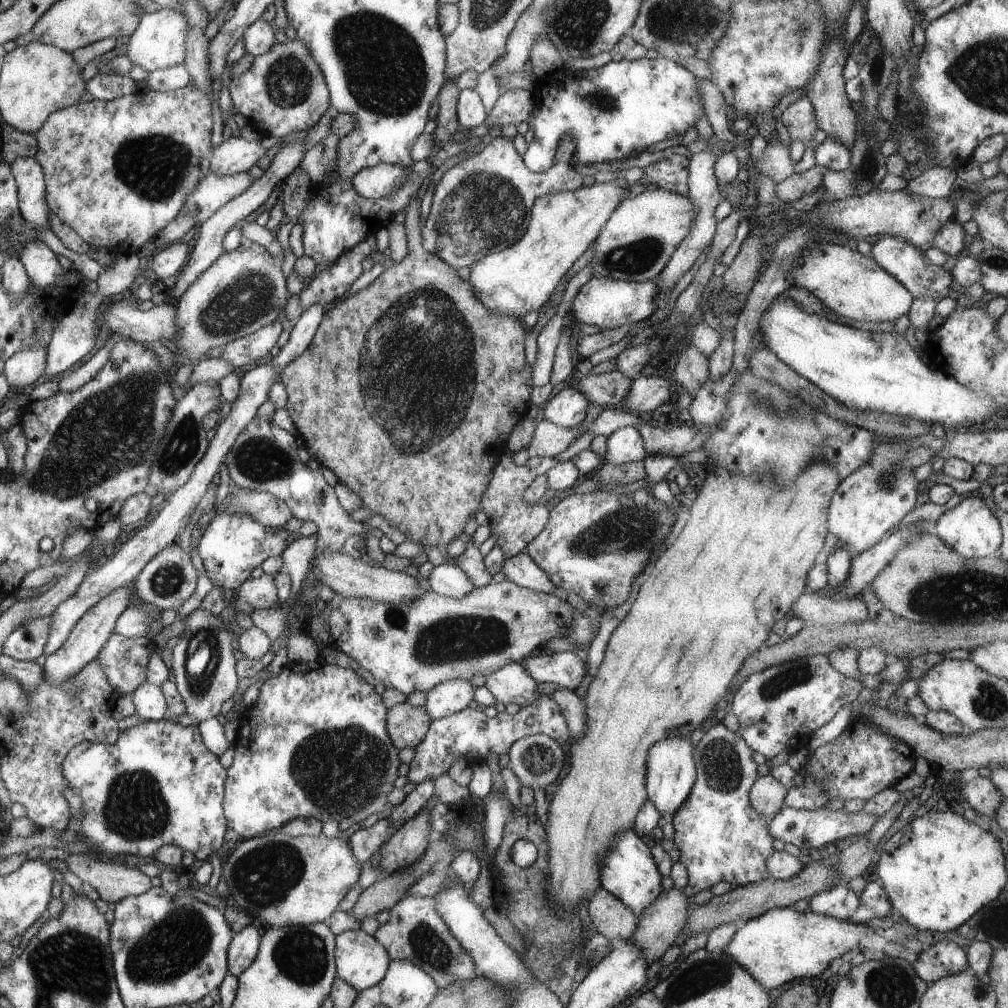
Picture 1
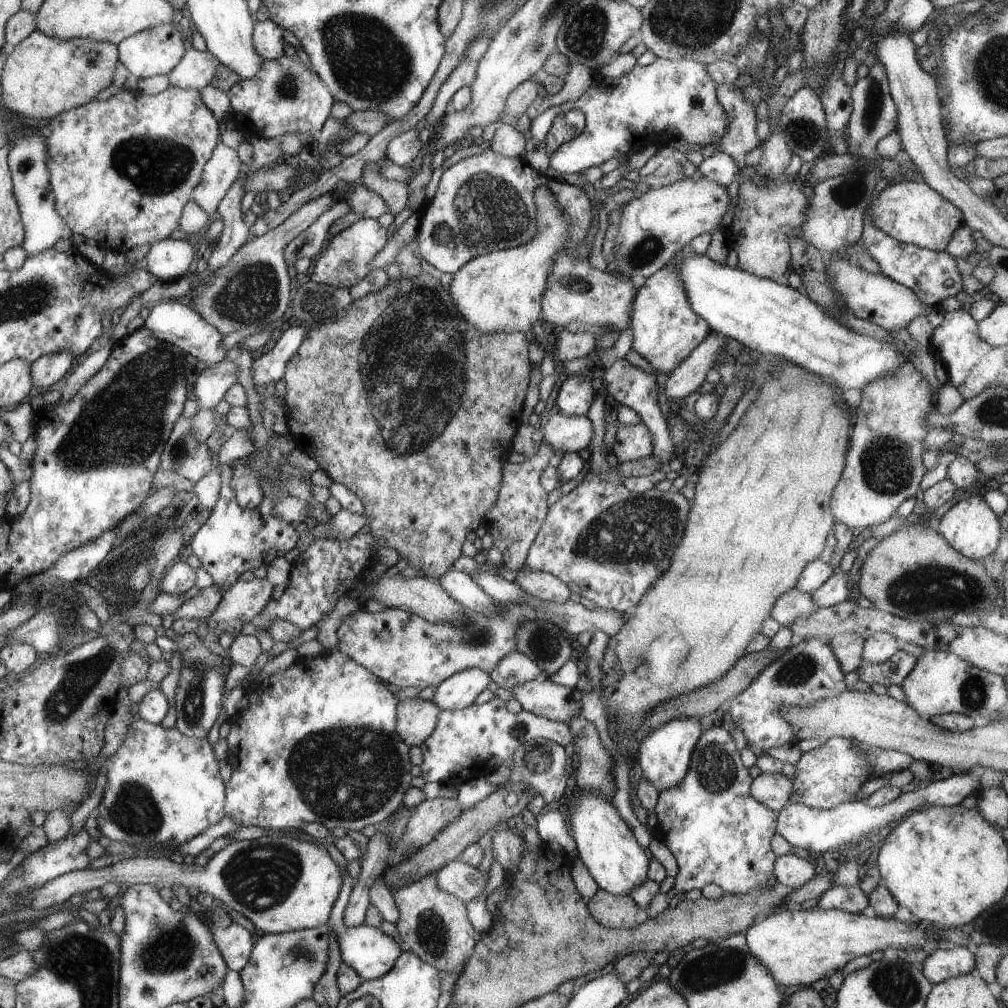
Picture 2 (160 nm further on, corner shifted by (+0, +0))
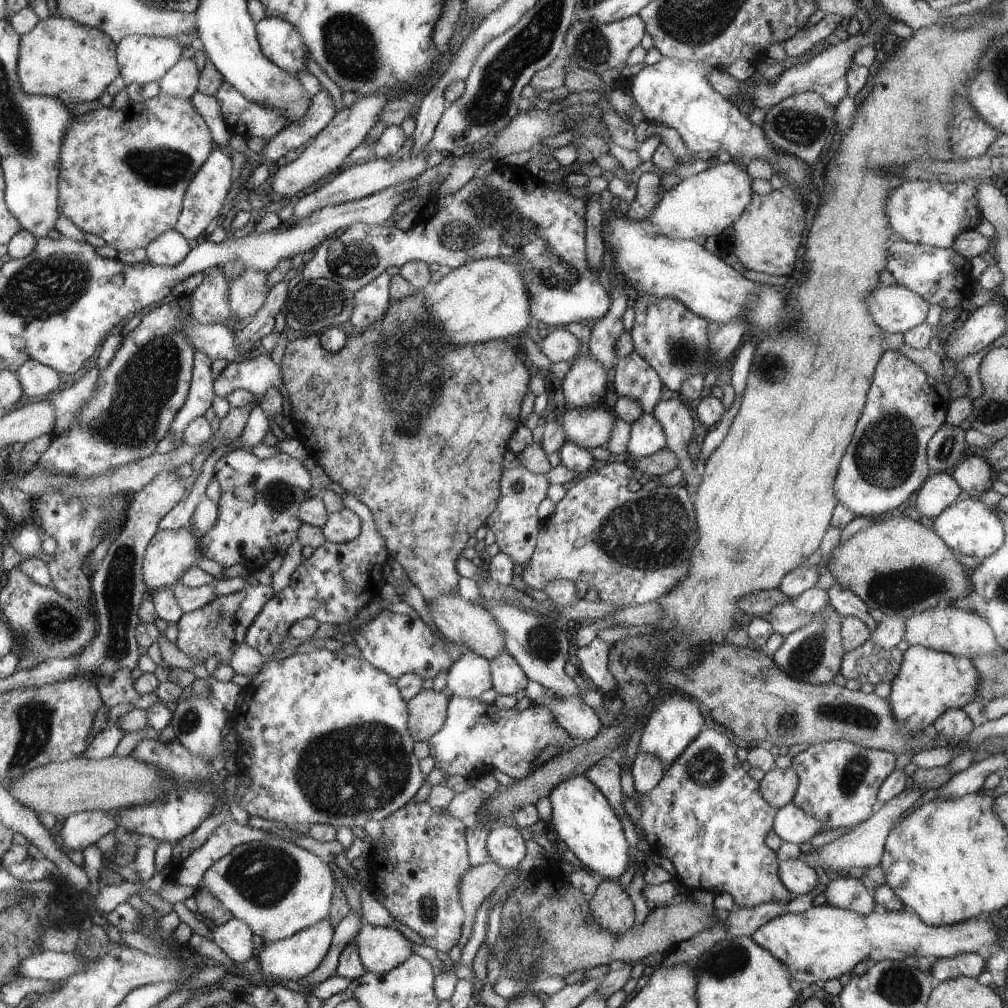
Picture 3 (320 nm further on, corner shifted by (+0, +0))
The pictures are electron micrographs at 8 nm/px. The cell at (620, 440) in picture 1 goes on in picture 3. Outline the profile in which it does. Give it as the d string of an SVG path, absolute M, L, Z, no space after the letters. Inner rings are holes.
M642 413L642 416L631 424L631 427L628 456L647 457L667 446L664 429L652 413Z

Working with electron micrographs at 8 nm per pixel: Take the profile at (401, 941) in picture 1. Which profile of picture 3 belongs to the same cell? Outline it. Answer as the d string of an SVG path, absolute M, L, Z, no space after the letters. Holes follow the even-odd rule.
M427 800L410 801L386 819L382 819L383 840L385 845L374 848L368 859L365 888L397 920L410 930L417 932L424 944L442 950L441 957L446 958L446 950L454 948L464 922L464 904L459 887L466 871L472 866L469 860L468 830L469 822L462 818L445 815L442 808L434 807Z

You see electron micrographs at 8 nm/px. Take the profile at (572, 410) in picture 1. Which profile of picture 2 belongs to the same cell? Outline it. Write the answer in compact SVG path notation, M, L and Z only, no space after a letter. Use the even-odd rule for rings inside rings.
M595 371L568 375L560 386L556 406L568 416L585 415L591 407L594 390L590 383Z

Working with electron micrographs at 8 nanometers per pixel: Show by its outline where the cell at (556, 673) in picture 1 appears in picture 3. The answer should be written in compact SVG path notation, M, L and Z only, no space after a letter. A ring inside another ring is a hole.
M508 651L489 662L494 690L502 696L527 688L529 678Z

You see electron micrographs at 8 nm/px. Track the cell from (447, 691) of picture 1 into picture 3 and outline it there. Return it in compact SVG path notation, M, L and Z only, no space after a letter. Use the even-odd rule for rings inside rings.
M466 651L448 670L446 678L448 690L453 694L452 697L464 697L474 699L493 687L491 681L491 670L489 662L475 652Z

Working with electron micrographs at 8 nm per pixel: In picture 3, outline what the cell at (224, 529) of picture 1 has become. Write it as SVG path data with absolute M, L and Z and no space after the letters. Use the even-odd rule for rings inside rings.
M242 448L234 449L215 462L214 470L222 489L221 500L215 525L200 538L203 555L225 568L243 564L251 573L270 568L270 561L284 555L298 538L303 523L299 511L306 490L312 488L310 472L286 453L261 460L252 450ZM236 480L252 480L252 484L260 484L260 498L256 498L254 504L242 504L234 494Z

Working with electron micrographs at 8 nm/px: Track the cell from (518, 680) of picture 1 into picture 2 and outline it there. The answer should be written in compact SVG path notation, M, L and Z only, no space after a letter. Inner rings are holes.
M548 676L520 683L512 691L524 711L559 723L570 724L583 710L585 695L580 690L559 685Z

